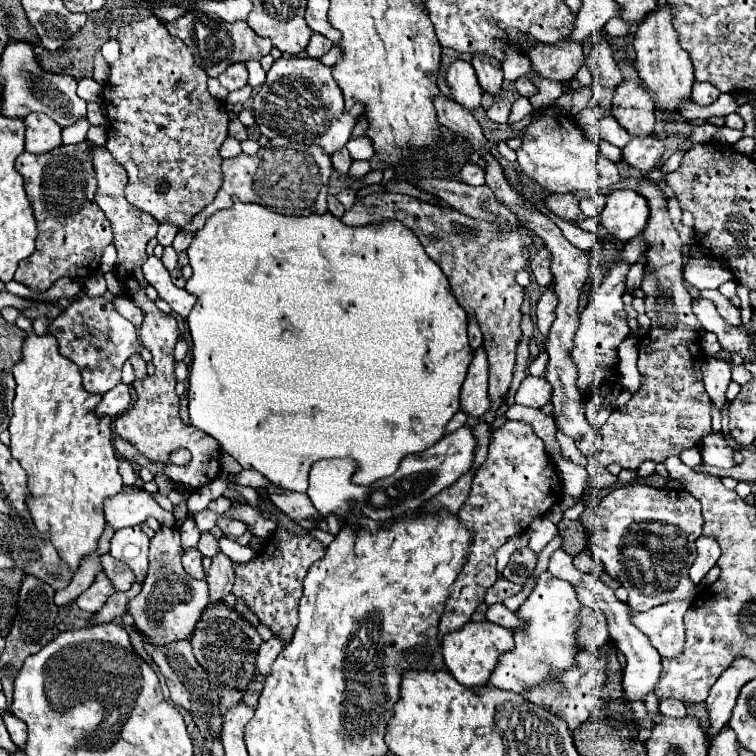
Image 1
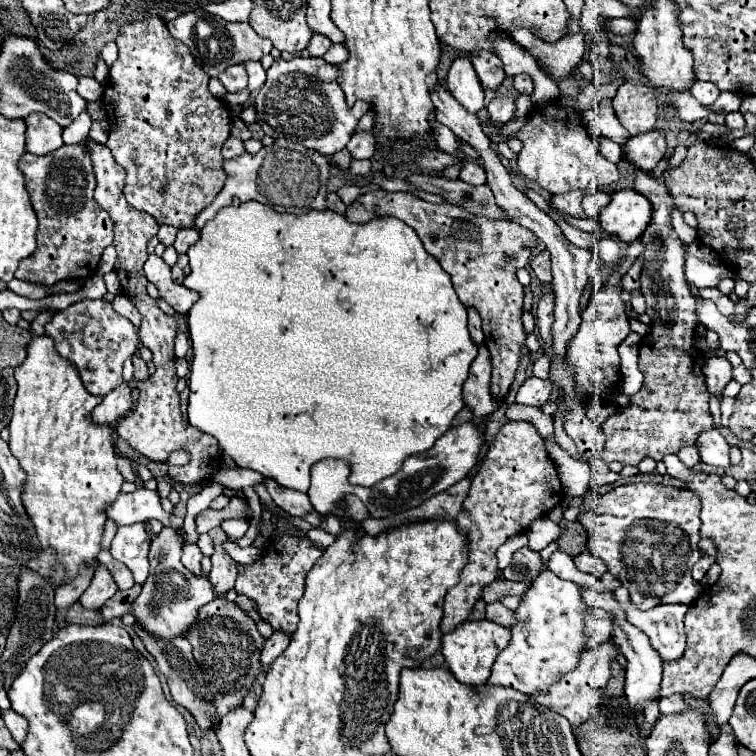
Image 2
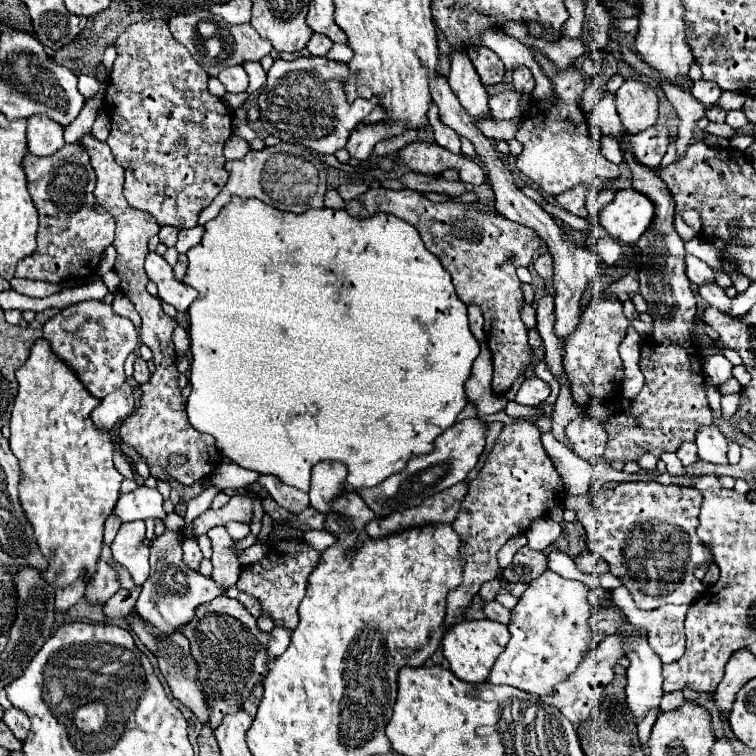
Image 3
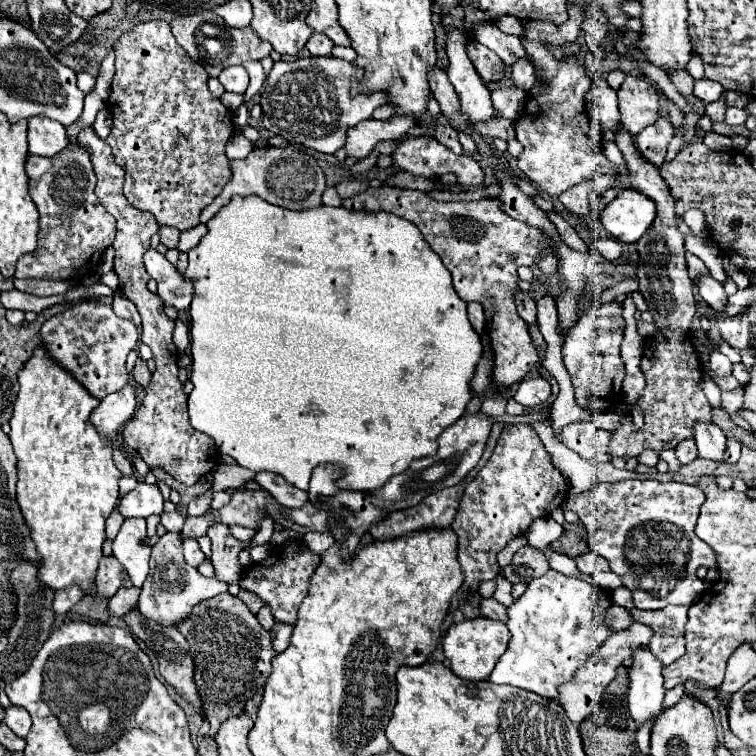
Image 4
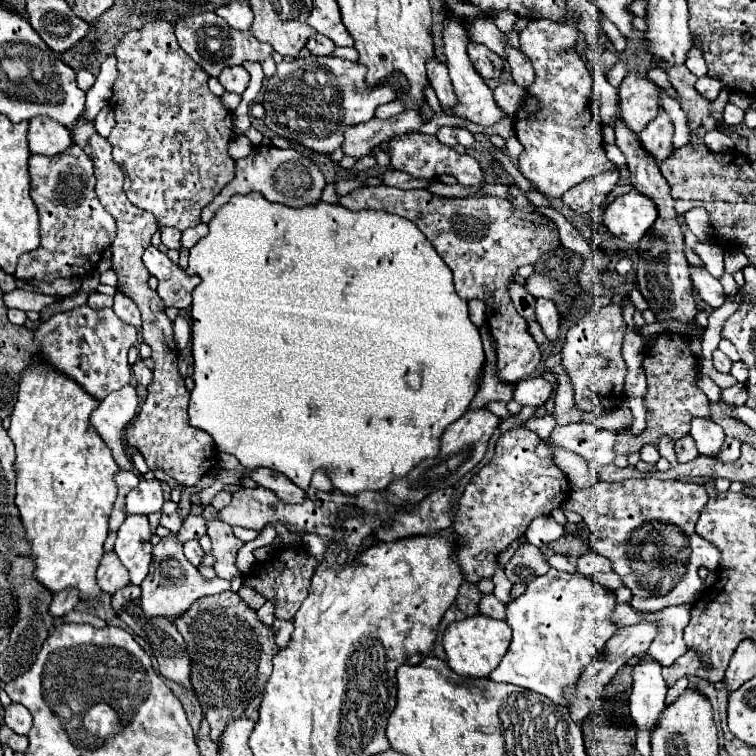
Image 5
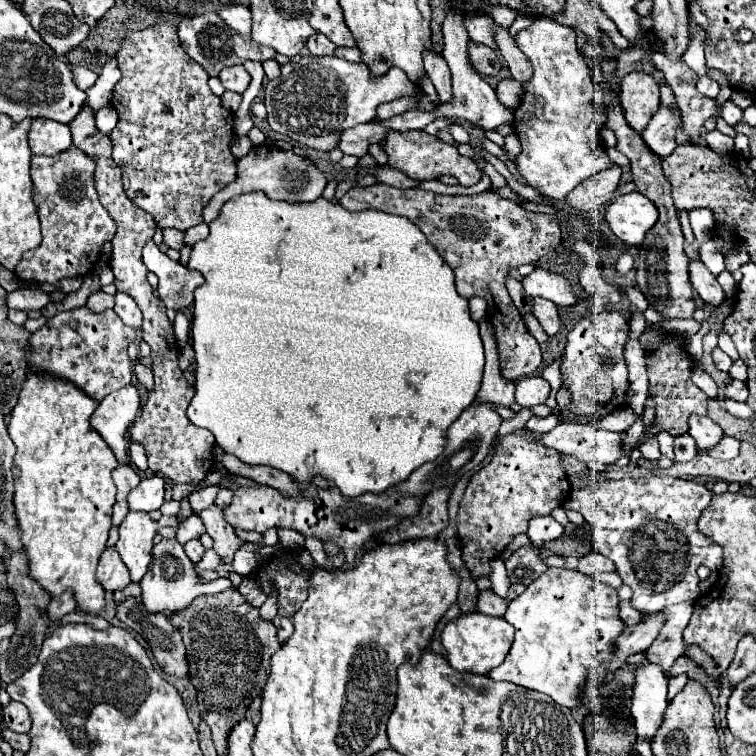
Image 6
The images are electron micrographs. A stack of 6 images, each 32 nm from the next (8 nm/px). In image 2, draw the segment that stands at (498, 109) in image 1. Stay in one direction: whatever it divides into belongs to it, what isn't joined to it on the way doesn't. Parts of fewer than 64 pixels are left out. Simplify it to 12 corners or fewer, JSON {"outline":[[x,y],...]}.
{"outline":[[494,98],[488,116],[494,122],[508,122],[514,116],[514,98]]}

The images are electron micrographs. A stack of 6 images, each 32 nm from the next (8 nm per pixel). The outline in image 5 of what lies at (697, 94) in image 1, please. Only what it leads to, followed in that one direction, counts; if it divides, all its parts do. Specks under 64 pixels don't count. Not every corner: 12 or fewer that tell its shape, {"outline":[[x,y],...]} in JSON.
{"outline":[[708,76],[696,80],[696,92],[710,102],[718,98],[722,84]]}

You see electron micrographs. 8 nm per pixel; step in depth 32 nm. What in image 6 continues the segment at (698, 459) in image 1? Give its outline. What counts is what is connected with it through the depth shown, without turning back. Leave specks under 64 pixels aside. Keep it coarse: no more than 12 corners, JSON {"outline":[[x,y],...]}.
{"outline":[[690,434],[676,438],[676,462],[688,462],[698,454]]}

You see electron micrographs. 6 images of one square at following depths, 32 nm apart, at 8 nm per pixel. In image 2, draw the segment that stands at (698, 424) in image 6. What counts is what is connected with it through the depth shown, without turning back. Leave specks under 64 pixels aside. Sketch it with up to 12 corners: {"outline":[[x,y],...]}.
{"outline":[[718,428],[702,432],[696,444],[702,462],[730,466],[730,446]]}

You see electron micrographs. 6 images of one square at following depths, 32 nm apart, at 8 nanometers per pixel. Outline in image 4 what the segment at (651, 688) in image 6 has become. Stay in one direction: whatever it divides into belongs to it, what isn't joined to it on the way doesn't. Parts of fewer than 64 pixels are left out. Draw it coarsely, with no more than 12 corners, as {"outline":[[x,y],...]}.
{"outline":[[640,648],[628,670],[636,724],[662,712],[662,662]]}

